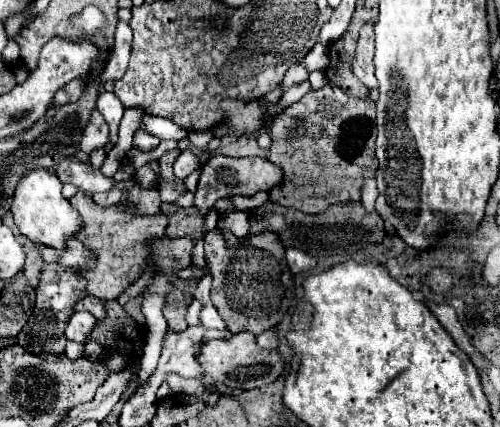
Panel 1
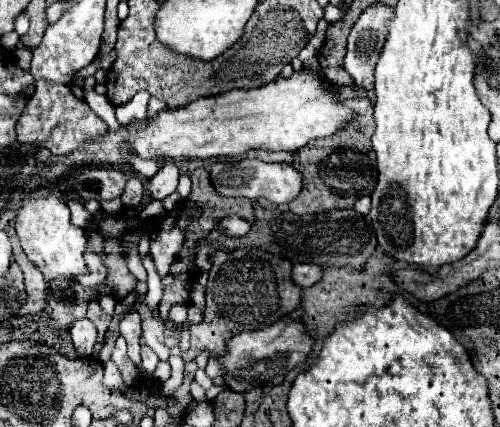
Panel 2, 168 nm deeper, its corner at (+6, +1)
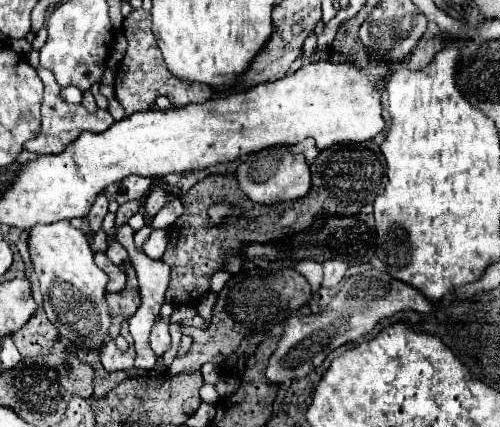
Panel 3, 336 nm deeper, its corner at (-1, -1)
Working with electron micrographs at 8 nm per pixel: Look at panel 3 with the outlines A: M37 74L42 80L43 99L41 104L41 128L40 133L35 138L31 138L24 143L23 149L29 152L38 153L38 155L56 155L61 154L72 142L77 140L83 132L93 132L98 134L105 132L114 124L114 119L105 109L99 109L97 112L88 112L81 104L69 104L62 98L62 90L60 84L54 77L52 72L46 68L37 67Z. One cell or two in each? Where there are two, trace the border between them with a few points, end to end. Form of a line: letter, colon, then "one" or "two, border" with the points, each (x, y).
A: one

